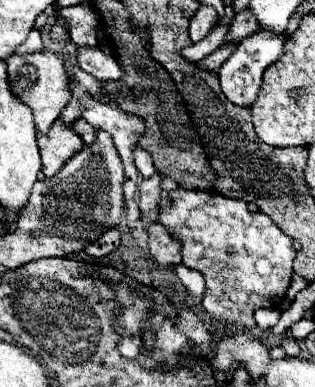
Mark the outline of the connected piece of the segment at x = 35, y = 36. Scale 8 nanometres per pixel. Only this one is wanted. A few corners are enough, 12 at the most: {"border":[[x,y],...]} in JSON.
{"border":[[38,29],[28,33],[28,39],[16,49],[16,53],[42,51],[42,35]]}

